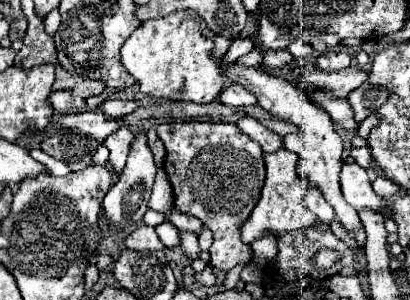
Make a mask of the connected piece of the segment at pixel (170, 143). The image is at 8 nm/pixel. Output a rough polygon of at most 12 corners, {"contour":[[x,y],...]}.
{"contour":[[161,123],[175,209],[213,231],[213,265],[253,253],[265,181],[233,123]]}

